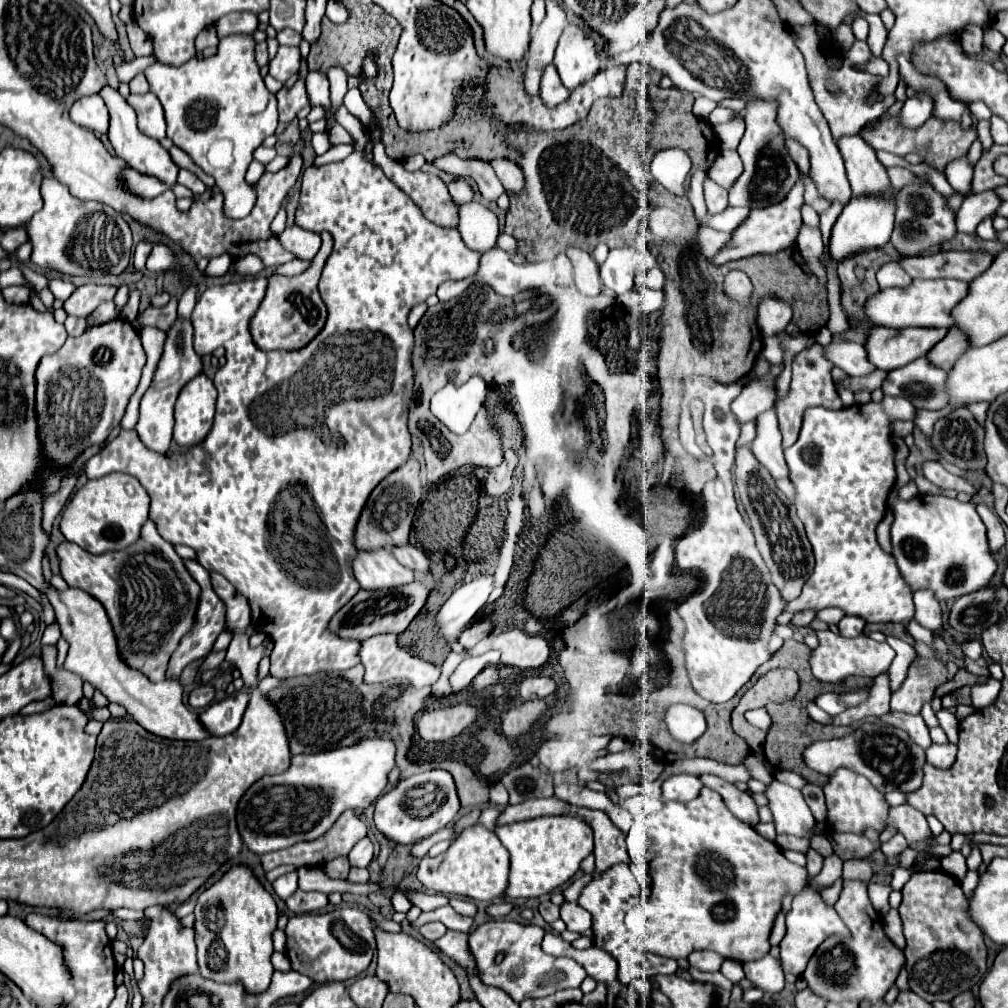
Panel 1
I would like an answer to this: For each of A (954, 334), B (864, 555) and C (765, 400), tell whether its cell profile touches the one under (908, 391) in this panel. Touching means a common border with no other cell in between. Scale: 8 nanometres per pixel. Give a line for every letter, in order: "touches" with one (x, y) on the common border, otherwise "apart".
A: touches (935, 365)
B: touches (902, 397)
C: apart

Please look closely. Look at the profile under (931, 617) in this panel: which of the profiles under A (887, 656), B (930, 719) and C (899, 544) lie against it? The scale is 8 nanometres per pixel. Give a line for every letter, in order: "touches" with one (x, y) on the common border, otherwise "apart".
A: apart
B: apart
C: touches (930, 591)

